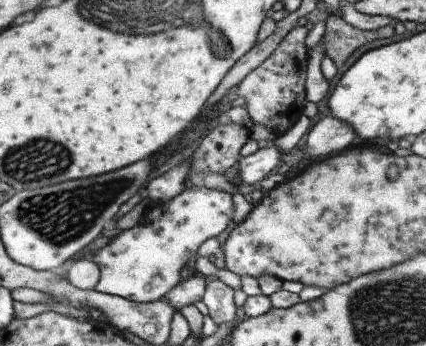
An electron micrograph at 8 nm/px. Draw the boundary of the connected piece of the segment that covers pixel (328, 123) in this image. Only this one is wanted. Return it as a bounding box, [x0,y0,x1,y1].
[303,114,356,159]

